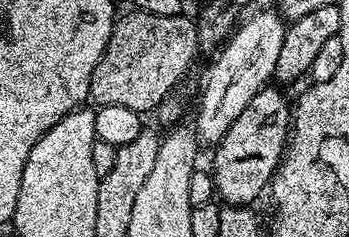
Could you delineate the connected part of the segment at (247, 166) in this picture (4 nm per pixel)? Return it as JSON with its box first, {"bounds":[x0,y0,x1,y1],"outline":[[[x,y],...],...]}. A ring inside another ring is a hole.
{"bounds":[213,85,292,207],"outline":[[[268,85],[256,93],[256,97],[248,101],[244,113],[232,121],[228,133],[224,133],[224,137],[213,148],[214,159],[218,162],[218,171],[213,172],[214,189],[223,204],[232,207],[254,205],[261,197],[262,190],[271,186],[292,134],[292,103],[277,89],[277,86]]]}

